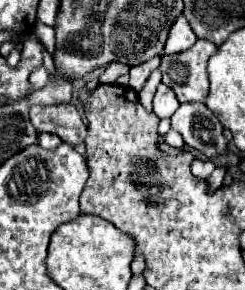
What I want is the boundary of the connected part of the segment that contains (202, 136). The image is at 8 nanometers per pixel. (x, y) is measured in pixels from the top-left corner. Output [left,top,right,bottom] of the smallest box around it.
[172,103,228,159]

